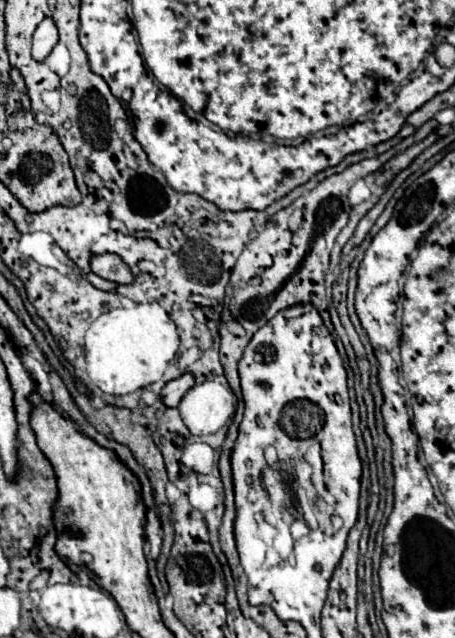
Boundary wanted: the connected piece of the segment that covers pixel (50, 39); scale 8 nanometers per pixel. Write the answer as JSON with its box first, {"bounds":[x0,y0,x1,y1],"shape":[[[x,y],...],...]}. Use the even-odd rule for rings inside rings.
{"bounds":[33,18,57,62],"shape":[[[45,18],[33,34],[33,58],[37,62],[43,62],[55,44],[57,44],[57,28],[51,18]]]}

